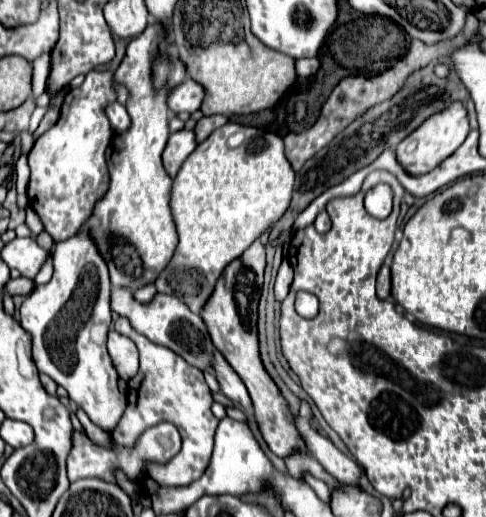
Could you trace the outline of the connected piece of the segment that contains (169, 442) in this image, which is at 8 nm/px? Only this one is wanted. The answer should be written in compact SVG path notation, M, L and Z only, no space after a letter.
M161 422L149 430L145 430L141 434L141 438L137 438L133 448L123 448L117 446L111 440L111 446L97 446L93 444L85 432L75 430L73 432L73 446L67 458L67 472L69 472L69 480L81 480L81 478L103 478L105 482L115 482L115 472L121 470L129 480L137 482L139 486L143 484L143 480L147 478L147 464L149 462L157 462L157 464L165 464L169 462L181 448L181 436L177 432L177 428L169 422Z

